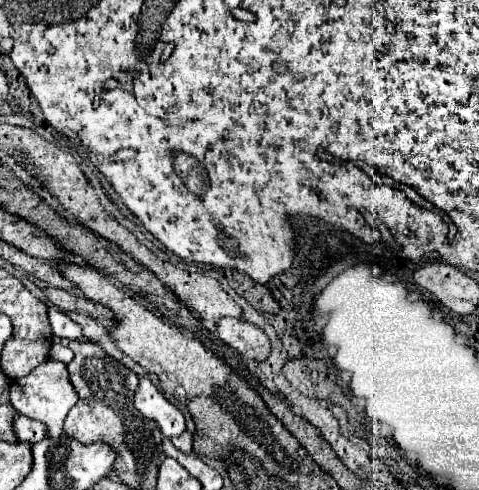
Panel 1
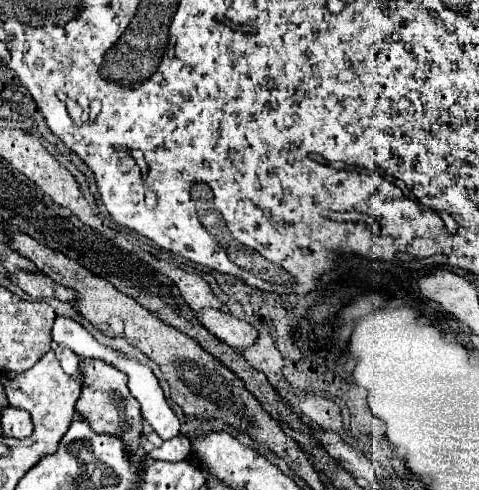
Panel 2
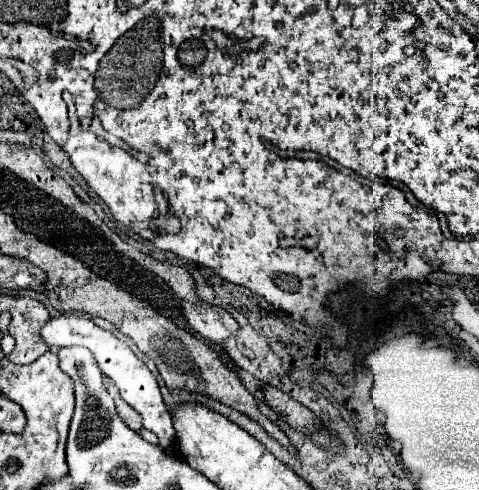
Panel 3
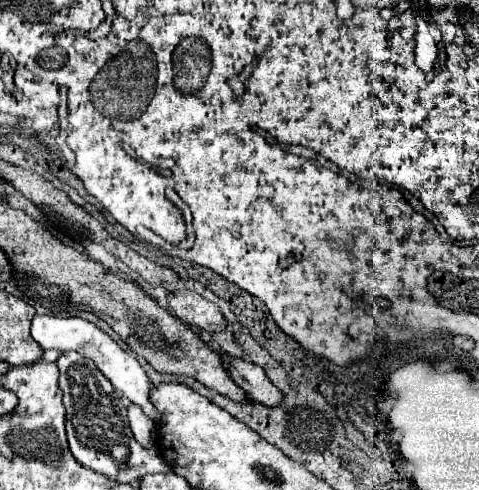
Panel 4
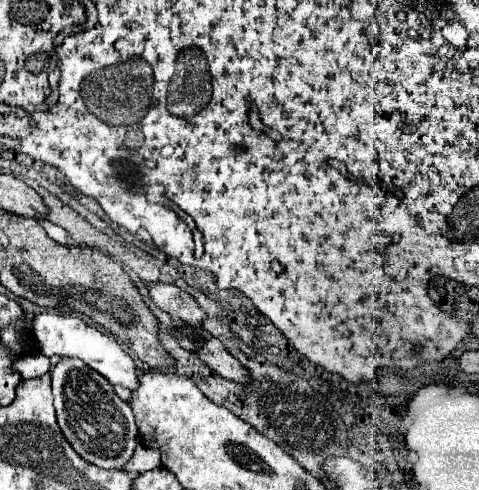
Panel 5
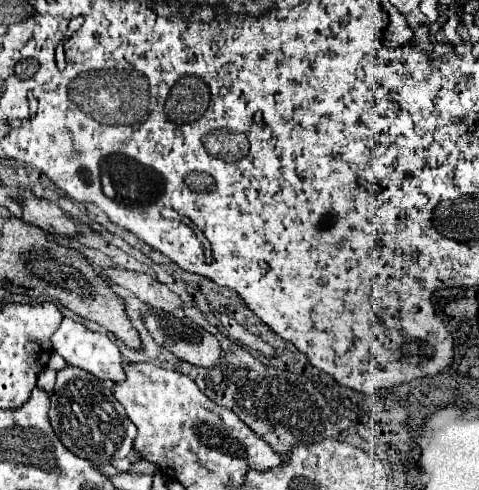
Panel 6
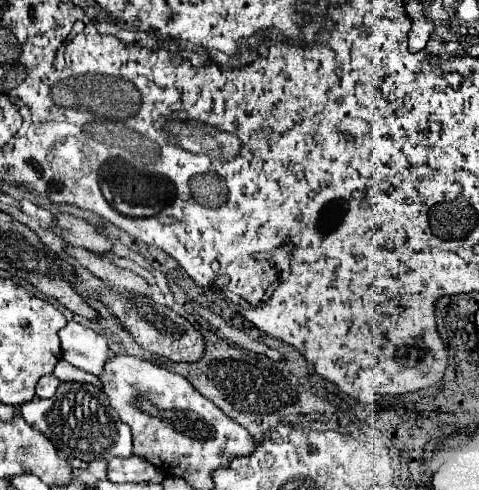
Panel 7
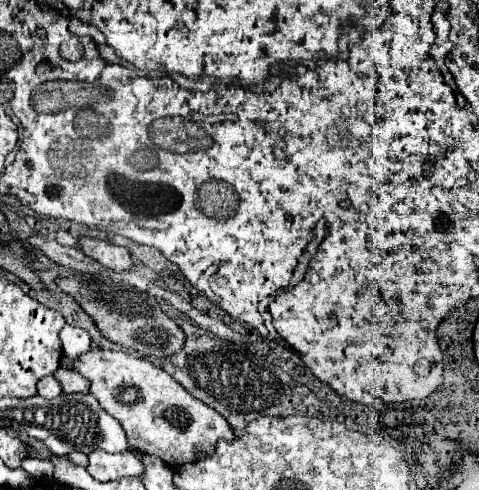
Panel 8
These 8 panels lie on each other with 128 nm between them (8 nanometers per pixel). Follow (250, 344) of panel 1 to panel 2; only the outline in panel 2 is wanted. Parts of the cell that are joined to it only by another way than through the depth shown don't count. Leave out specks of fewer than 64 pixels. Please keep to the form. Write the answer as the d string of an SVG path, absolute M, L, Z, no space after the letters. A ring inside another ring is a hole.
M204 308L196 316L212 336L226 342L232 348L246 348L248 344L256 342L258 332L254 330L254 326L240 318L234 318L228 312L216 308Z

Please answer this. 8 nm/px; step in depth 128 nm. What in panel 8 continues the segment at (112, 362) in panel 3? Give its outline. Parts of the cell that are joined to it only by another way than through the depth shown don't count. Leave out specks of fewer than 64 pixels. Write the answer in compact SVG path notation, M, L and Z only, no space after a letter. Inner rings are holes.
M66 324L60 332L60 340L62 340L64 354L68 356L68 360L78 360L80 354L84 354L92 348L92 338L88 336L86 330L82 330L78 326Z

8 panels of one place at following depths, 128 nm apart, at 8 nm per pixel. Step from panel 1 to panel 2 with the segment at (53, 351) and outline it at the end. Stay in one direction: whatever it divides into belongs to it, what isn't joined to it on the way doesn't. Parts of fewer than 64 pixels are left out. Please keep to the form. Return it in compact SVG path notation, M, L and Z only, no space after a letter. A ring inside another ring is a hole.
M56 348L56 356L62 364L62 370L68 376L76 376L82 378L82 370L80 370L80 358L70 350L70 348Z

